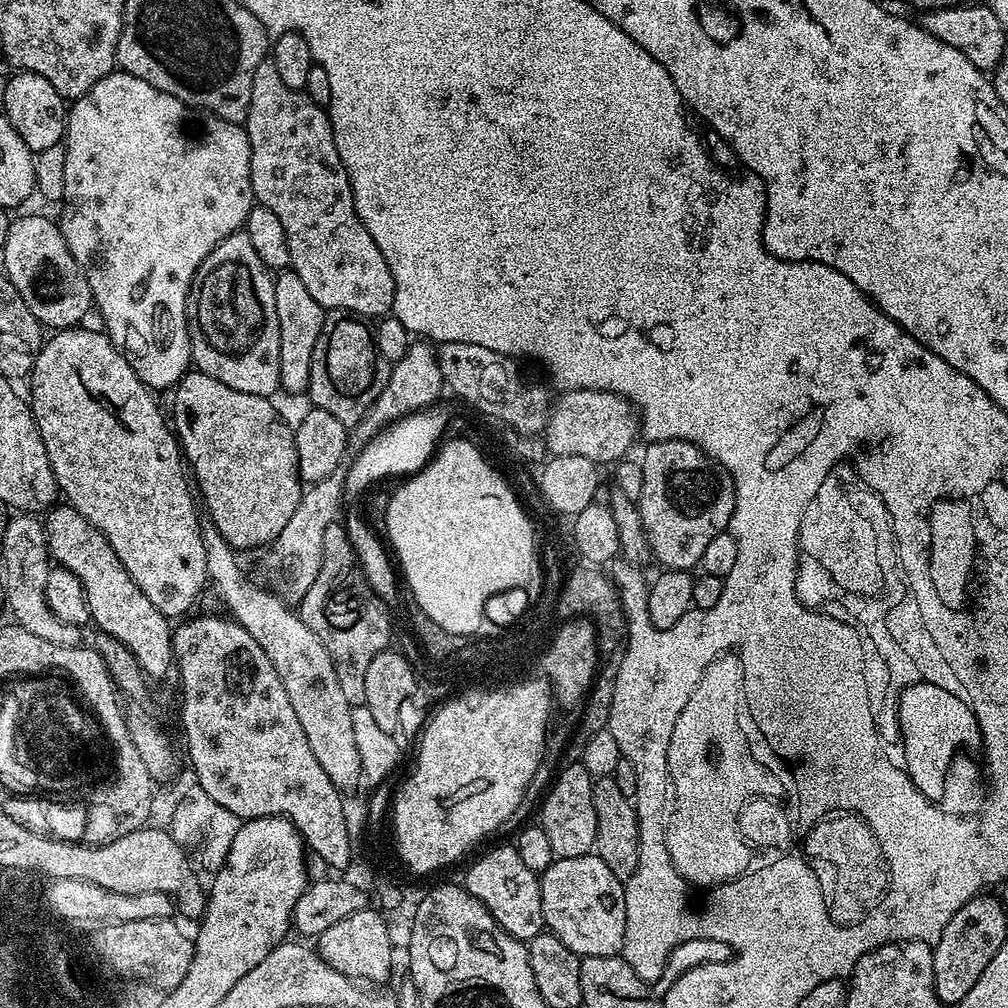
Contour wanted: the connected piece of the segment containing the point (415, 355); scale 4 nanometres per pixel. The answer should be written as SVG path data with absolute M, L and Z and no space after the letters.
M428 342L409 343L406 354L399 362L391 365L382 394L378 394L378 398L370 406L370 410L366 410L364 417L351 425L348 434L349 449L359 450L366 447L368 441L374 439L389 424L437 403L441 399L440 391L445 391L445 388L442 370L438 370L436 348Z

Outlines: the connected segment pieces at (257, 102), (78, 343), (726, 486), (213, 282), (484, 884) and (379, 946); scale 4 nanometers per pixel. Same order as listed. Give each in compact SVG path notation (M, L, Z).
M266 58L254 70L254 86L250 90L250 110L246 121L250 142L250 182L256 204L266 206L286 229L286 243L290 245L290 270L298 274L306 290L326 310L341 310L364 318L383 317L391 311L394 282L386 258L370 232L358 218L352 187L340 161L332 137L332 124L328 113L309 98L305 91L290 90L282 82L274 62Z
M84 327L57 331L41 343L30 373L32 416L42 434L63 499L65 496L65 501L106 537L138 590L158 606L163 616L183 617L193 611L192 603L206 586L208 574L197 501L186 475L182 451L165 413L160 413L152 397L155 395L140 381L127 355L112 345L103 331L91 332Z
M658 440L647 445L648 449L644 452L644 460L640 464L642 470L642 494L640 495L638 505L641 514L642 526L644 527L644 534L647 540L651 555L656 555L656 560L665 569L669 568L683 568L685 570L692 570L697 567L702 558L702 553L705 552L708 543L718 535L718 533L727 529L730 518L732 517L732 510L734 508L734 486L732 485L732 478L724 471L723 468L717 466L713 461L709 460L701 448L696 444L691 444L685 440Z
M247 231L235 232L218 242L218 246L206 254L202 266L198 266L192 289L188 291L188 333L192 339L192 364L199 371L218 378L218 382L226 382L226 386L234 390L242 390L242 394L275 397L280 388L280 331L278 306L274 306L274 276L258 258Z
M515 847L492 848L485 856L480 856L468 868L462 879L463 887L468 893L506 930L508 934L525 942L534 939L539 932L545 931L542 894L540 893L541 877L522 862Z
M366 907L350 914L342 918L342 922L334 922L330 930L318 937L318 951L322 959L353 982L365 980L368 984L380 984L392 972L392 936L388 933L384 916L379 911L372 911L371 907Z

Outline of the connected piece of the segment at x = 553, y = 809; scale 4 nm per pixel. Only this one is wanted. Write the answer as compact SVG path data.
M572 762L560 772L540 808L538 825L550 842L556 858L578 858L591 853L596 846L596 811L594 810L594 777L580 762Z

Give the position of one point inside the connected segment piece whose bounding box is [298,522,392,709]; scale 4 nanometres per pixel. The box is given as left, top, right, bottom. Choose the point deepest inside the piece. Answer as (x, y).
(353, 637)

